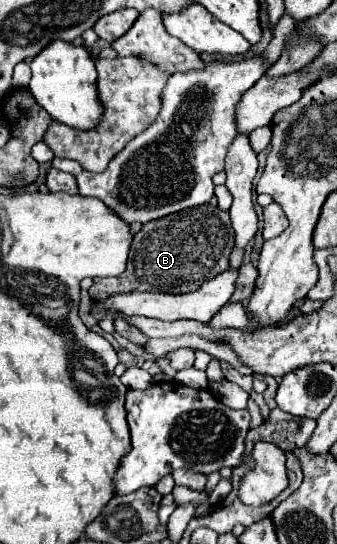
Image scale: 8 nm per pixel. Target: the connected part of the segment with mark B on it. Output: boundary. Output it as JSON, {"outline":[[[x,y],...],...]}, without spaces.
{"outline":[[[212,204],[152,220],[134,236],[126,272],[118,278],[94,278],[94,284],[88,290],[90,298],[106,298],[132,290],[178,294],[194,292],[202,282],[216,278],[228,268],[228,254],[232,246],[234,230],[230,228],[230,216]]]}

